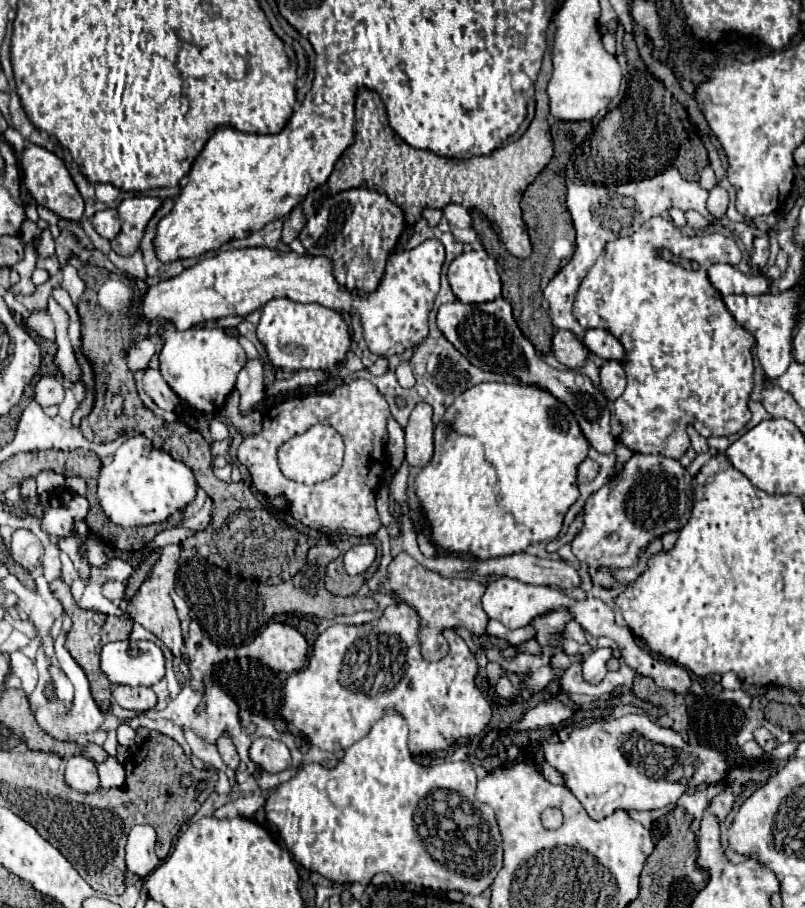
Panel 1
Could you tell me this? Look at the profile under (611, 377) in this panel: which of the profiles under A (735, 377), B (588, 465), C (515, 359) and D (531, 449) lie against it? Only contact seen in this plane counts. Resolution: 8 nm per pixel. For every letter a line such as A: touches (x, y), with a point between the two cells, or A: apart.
A: touches (625, 382)
B: apart
C: touches (604, 395)
D: apart

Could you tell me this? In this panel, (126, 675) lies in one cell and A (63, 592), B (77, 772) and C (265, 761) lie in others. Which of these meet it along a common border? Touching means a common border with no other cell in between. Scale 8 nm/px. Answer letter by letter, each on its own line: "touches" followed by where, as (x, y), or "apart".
A: touches (99, 658)
B: apart
C: apart

